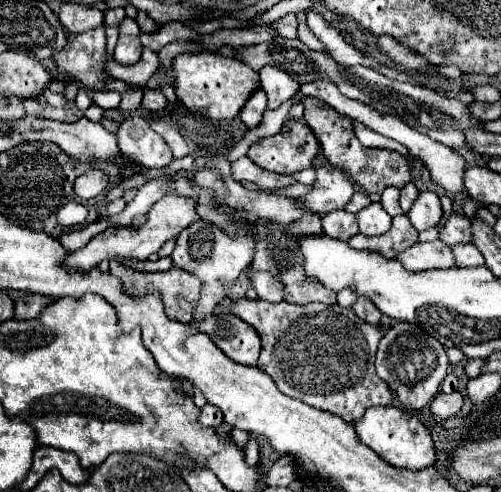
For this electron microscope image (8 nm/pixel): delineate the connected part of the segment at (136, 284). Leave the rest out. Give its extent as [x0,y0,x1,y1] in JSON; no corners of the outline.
[110,261,200,323]

